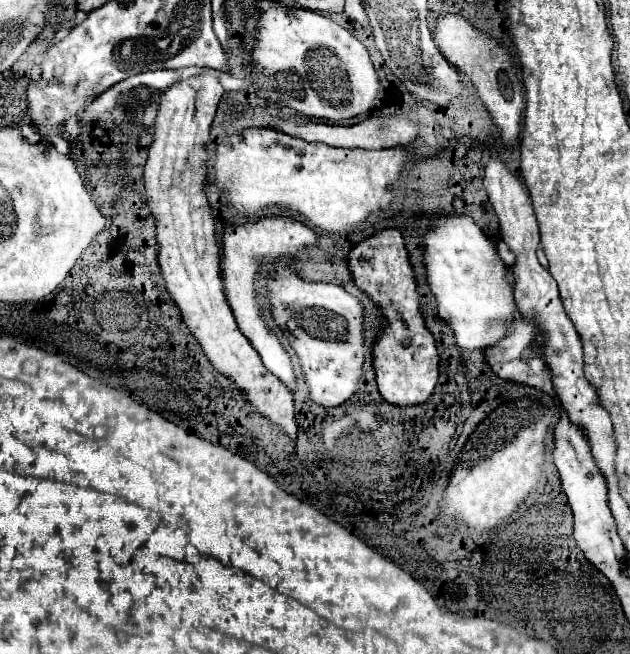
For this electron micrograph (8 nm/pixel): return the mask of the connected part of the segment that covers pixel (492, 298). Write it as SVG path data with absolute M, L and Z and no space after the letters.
M468 215L434 217L434 227L424 237L424 249L426 249L424 263L428 269L428 283L430 283L432 293L436 295L436 309L438 309L440 319L444 319L454 329L456 345L462 349L484 351L484 349L492 347L492 343L502 341L514 321L516 303L514 303L512 283L508 279L510 269L500 259L500 255L494 247L494 241L488 239Z

